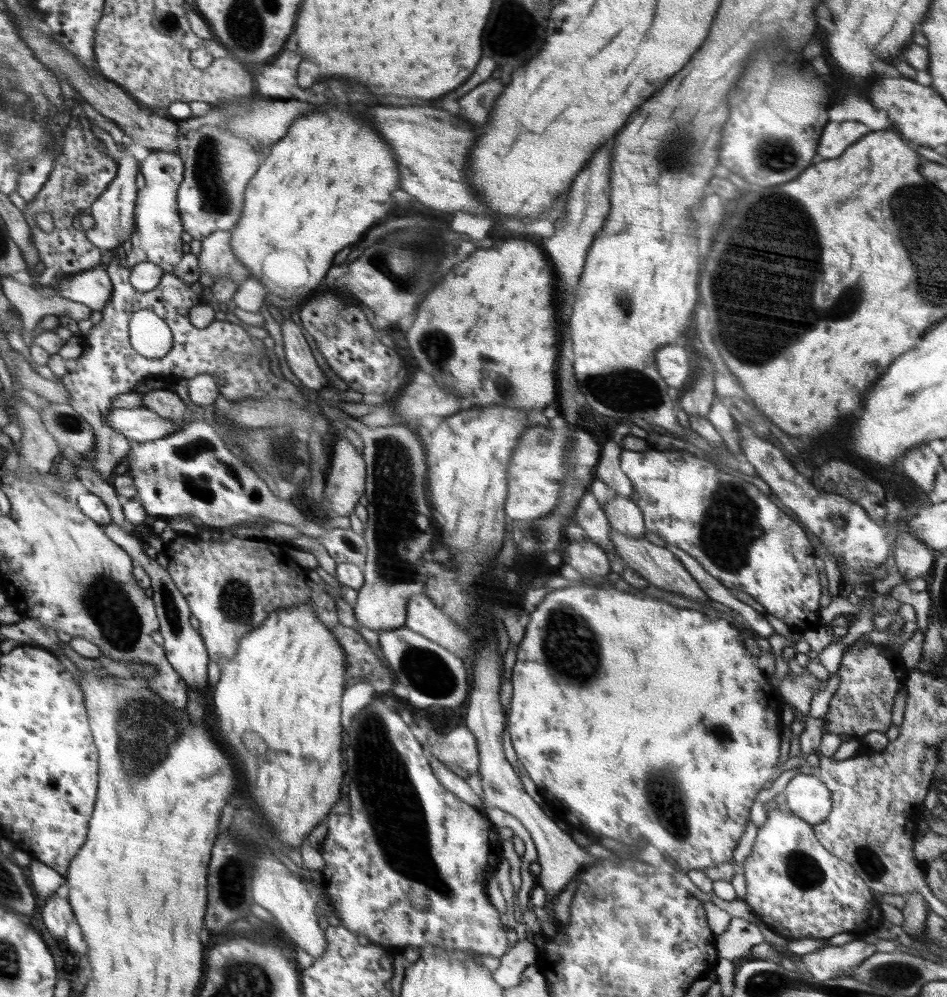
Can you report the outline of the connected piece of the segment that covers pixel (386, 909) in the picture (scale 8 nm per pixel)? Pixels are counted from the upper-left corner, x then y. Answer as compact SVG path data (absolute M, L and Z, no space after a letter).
M375 698L368 707L362 708L354 716L347 734L350 739L350 746L344 750L344 765L345 783L349 786L348 800L350 801L347 814L350 816L352 824L328 824L328 834L326 834L328 840L324 840L321 852L321 855L325 858L325 868L322 870L324 889L331 898L332 906L339 918L339 924L350 932L354 932L357 936L366 936L371 944L380 945L383 948L392 946L393 952L400 950L400 948L403 951L408 946L416 946L416 948L440 946L444 950L458 950L472 954L478 959L480 959L481 954L489 954L500 959L503 954L509 951L510 946L508 945L504 925L500 922L500 915L494 905L490 903L485 890L488 879L494 876L497 866L504 858L498 828L482 810L466 804L444 785L440 784L439 778L434 776L432 767L429 765L429 758L421 744L401 720L398 712L390 710L382 700Z

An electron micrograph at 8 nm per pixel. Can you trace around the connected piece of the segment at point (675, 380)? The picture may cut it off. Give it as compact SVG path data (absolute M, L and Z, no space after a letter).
M668 344L657 350L655 356L658 372L672 392L684 386L692 378L694 364L692 364L692 356L686 352L686 348Z

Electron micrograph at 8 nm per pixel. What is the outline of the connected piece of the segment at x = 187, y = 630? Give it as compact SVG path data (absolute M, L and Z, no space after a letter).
M110 524L104 527L104 533L114 543L125 549L132 557L136 566L143 568L146 574L150 577L152 598L154 604L157 604L157 619L161 620L161 631L159 632L163 647L168 654L170 666L186 681L186 685L196 692L208 692L206 685L206 666L210 660L209 653L203 637L200 632L196 632L190 626L190 610L188 610L188 601L185 599L184 593L177 588L176 581L172 579L168 569L164 569L161 565L150 559L142 549L142 542L121 528L120 524Z

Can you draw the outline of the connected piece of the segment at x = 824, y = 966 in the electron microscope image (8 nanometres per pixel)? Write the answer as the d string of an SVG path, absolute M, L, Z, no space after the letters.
M853 939L841 946L827 944L820 950L799 956L799 960L810 974L814 974L816 980L828 980L848 977L848 972L875 953L874 944Z

